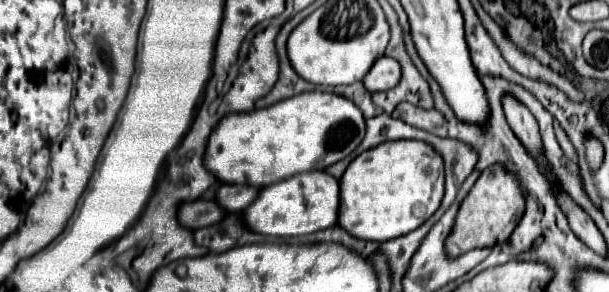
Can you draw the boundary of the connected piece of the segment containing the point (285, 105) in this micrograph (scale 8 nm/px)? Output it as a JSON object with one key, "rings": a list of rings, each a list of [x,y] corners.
{"rings":[[[305,92],[285,98],[263,110],[231,112],[229,116],[223,116],[207,138],[203,160],[205,170],[211,172],[211,176],[215,176],[223,184],[251,184],[253,188],[263,188],[299,172],[329,168],[331,164],[351,154],[361,144],[363,136],[365,120],[351,100],[327,92]]]}

